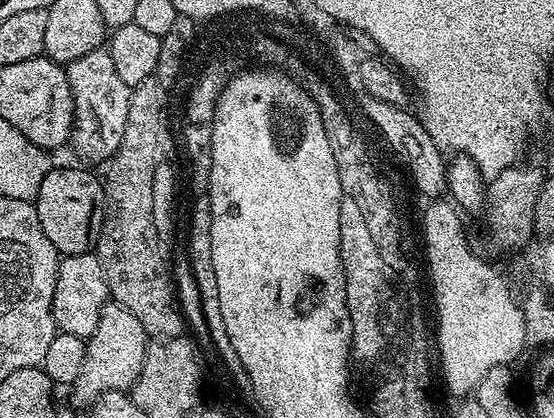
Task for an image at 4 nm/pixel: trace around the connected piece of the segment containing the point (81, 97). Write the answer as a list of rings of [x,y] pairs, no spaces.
[[[107,48],[90,51],[90,55],[74,59],[66,68],[72,91],[70,149],[84,160],[81,162],[107,162],[122,143],[122,131],[126,131],[126,111],[130,111],[132,90],[129,85],[122,83]]]

